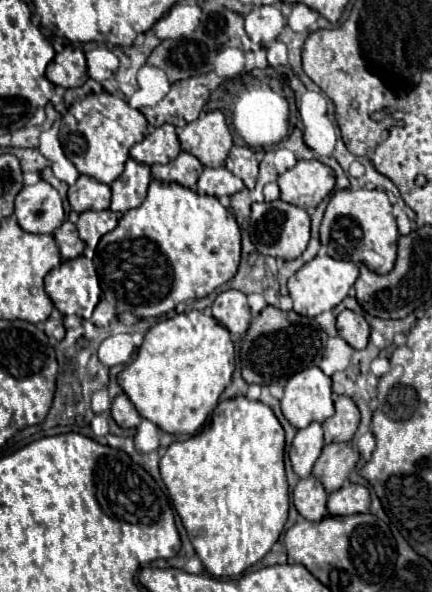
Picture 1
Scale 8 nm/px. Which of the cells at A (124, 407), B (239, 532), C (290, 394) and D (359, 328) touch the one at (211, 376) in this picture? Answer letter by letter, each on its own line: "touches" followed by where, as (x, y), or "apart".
A: touches (133, 404)
B: touches (205, 423)
C: apart
D: apart

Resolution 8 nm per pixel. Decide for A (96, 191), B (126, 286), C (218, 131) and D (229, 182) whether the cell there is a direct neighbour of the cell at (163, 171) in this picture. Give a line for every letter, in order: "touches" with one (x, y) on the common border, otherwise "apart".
A: apart
B: touches (176, 182)
C: touches (193, 156)
D: touches (198, 178)

